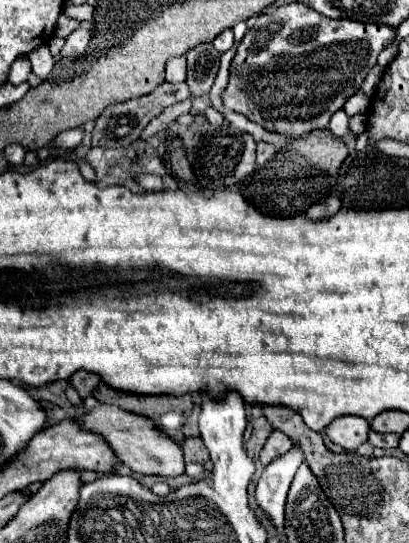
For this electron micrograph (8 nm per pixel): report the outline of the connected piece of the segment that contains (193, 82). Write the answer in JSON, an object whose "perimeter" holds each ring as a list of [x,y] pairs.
{"perimeter":[[[201,43],[187,53],[187,83],[193,97],[207,97],[219,71],[219,53],[211,43]]]}

